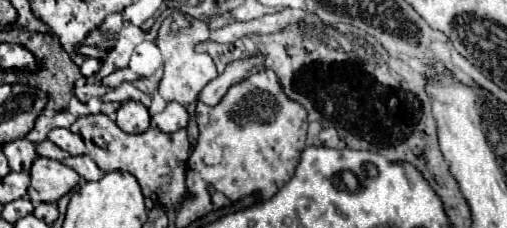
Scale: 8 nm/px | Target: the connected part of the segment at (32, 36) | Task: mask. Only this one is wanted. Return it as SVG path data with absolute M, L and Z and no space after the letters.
M29 32L29 50L41 62L41 68L29 74L29 86L47 92L47 110L63 110L73 96L75 80L81 76L79 66L49 34Z

